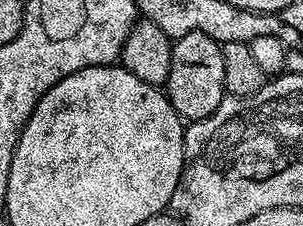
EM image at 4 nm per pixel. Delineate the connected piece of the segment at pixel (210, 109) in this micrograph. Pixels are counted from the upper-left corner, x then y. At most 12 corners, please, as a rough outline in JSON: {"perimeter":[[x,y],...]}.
{"perimeter":[[203,32],[170,49],[166,97],[183,121],[227,95],[224,54]]}

